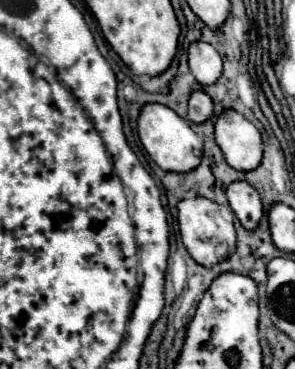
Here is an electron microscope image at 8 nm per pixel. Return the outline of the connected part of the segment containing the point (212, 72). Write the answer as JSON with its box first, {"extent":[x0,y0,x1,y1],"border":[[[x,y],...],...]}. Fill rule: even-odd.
{"extent":[188,42,222,86],"border":[[[204,42],[190,44],[188,62],[190,72],[202,86],[210,86],[222,76],[222,58],[210,44]]]}

